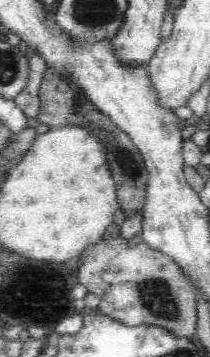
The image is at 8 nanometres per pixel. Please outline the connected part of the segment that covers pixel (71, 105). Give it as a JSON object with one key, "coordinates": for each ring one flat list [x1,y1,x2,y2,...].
{"coordinates":[[47,64,45,72,43,72,38,97,40,100,40,110,37,116,39,124,49,124,55,128,63,128,65,125,79,125,79,127,93,133,103,143,107,166,116,186,116,197,120,208,129,215,144,207,149,173,140,150,133,144,129,135,123,132,107,115,98,110,80,86,76,86,70,80,70,76,58,72,50,64]]}

